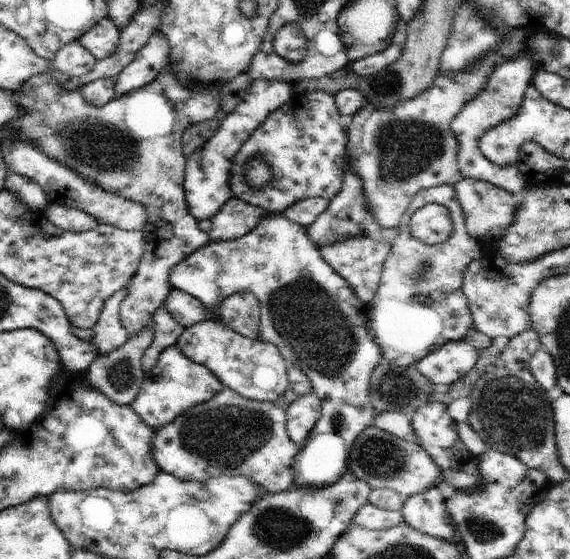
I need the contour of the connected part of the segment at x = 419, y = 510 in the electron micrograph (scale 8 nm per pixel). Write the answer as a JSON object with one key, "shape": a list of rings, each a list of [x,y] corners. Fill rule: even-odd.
{"shape":[[[438,486],[430,487],[430,491],[405,498],[401,509],[405,522],[424,535],[454,542],[457,531],[454,520],[446,511],[444,501],[445,498]]]}

